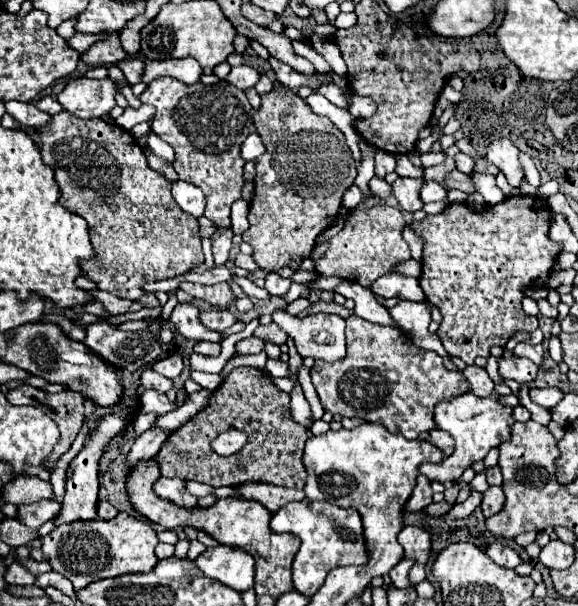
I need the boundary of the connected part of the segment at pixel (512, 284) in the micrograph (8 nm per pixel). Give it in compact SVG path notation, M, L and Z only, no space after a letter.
M510 196L482 210L474 210L466 202L452 202L440 214L410 224L414 234L424 240L420 286L426 300L438 306L442 314L436 336L448 354L460 356L466 364L474 364L476 356L488 356L490 346L506 346L516 332L532 332L538 328L538 318L524 314L521 302L526 288L548 284L558 254L562 252L562 246L548 236L550 218L552 212L542 198Z

